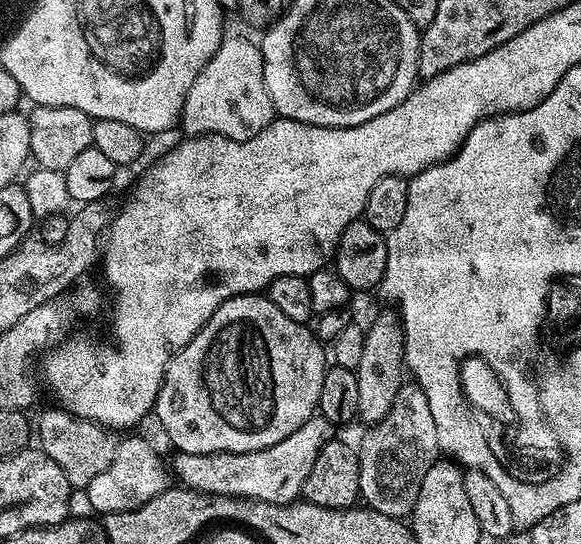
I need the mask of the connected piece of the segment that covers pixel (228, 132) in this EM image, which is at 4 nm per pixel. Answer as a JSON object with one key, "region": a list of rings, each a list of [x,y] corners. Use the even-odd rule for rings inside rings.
{"region":[[[223,37],[220,48],[216,48],[216,52],[212,56],[212,60],[208,60],[208,64],[204,64],[204,68],[200,72],[200,76],[196,76],[196,80],[192,80],[192,88],[188,88],[186,99],[184,100],[184,108],[180,119],[181,129],[186,129],[185,133],[190,136],[201,136],[203,134],[219,134],[225,138],[231,138],[237,142],[248,140],[252,136],[256,136],[264,128],[268,128],[270,123],[274,121],[276,115],[274,113],[274,105],[270,99],[268,88],[264,84],[264,68],[262,67],[262,52],[257,41],[249,42],[246,38],[230,38]]]}

